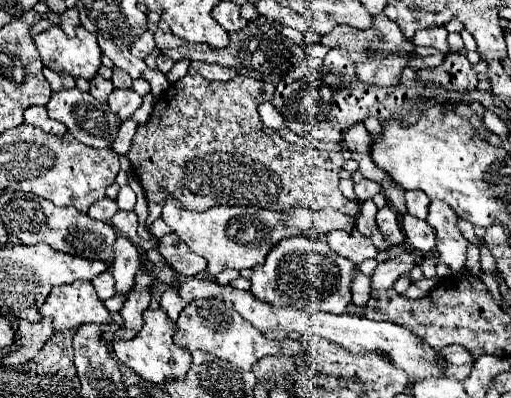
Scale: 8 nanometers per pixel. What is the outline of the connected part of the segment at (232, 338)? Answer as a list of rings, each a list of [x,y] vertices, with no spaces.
[[[191,302],[181,316],[177,318],[177,330],[175,330],[175,344],[187,350],[205,350],[215,354],[217,358],[223,358],[227,362],[233,362],[241,370],[251,370],[251,366],[263,358],[263,356],[281,356],[281,354],[295,354],[299,350],[299,344],[295,340],[269,340],[265,338],[257,328],[253,328],[247,320],[243,320],[231,306],[225,302]]]

